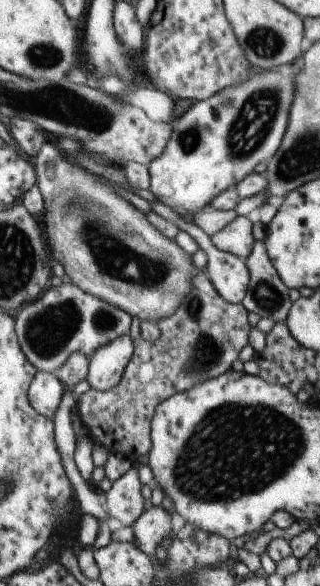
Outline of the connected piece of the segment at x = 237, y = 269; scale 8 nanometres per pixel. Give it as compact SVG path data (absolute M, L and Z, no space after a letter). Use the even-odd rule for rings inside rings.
M148 202L150 205L150 210L162 217L163 219L172 222L179 230L187 232L187 234L195 240L198 249L205 252L207 257L207 262L203 268L203 271L206 273L206 276L211 282L211 286L215 289L215 292L229 304L241 303L243 297L245 296L245 291L247 285L249 284L249 276L245 262L243 259L233 256L233 254L221 251L210 242L210 237L206 235L197 225L194 223L187 222L181 216L175 214L167 206L159 204L159 202Z

